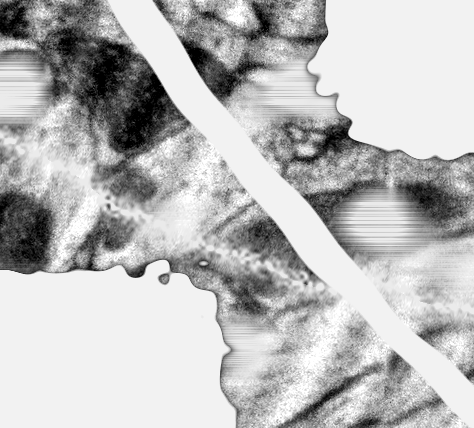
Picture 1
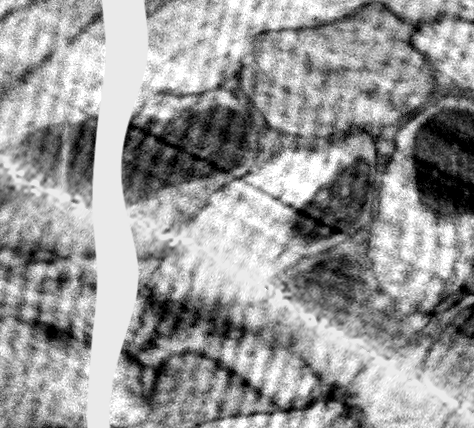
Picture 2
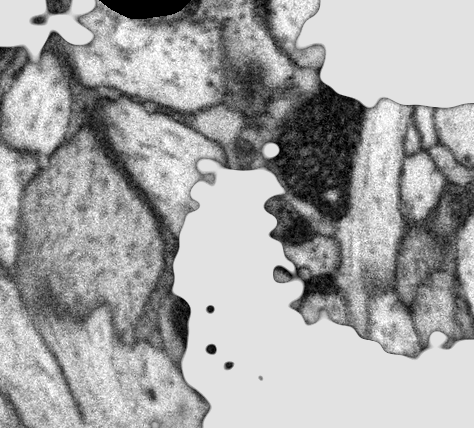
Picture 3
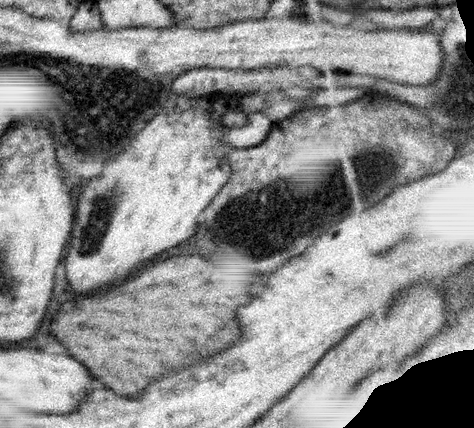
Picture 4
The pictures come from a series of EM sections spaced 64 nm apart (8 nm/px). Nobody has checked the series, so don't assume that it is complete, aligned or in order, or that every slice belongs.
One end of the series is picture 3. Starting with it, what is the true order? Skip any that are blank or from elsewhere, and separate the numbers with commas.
3, 4, 1, 2

